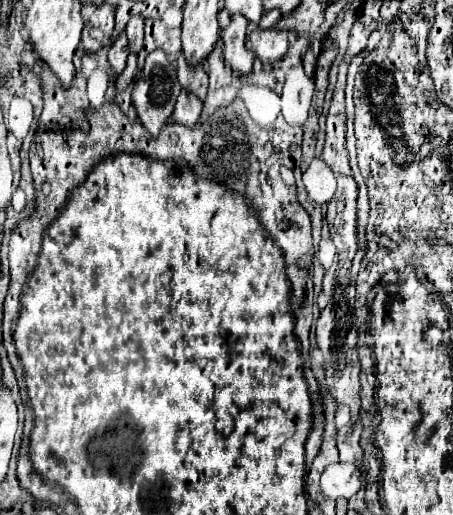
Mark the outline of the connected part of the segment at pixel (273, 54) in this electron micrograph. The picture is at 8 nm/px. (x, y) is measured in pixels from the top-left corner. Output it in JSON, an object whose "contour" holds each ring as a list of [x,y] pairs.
{"contour":[[[274,26],[268,30],[256,28],[250,32],[248,42],[264,64],[274,64],[288,50],[288,32],[276,32]]]}

